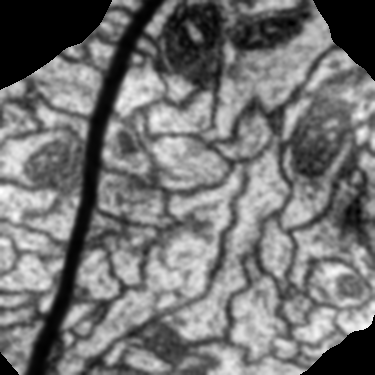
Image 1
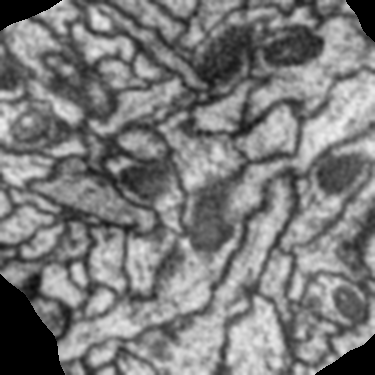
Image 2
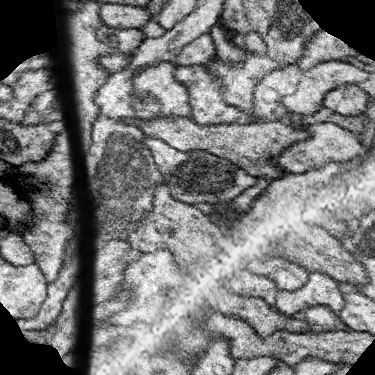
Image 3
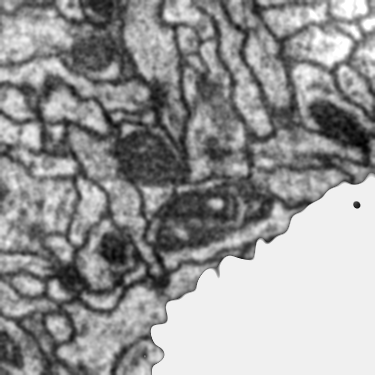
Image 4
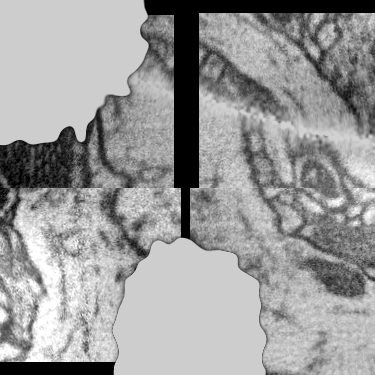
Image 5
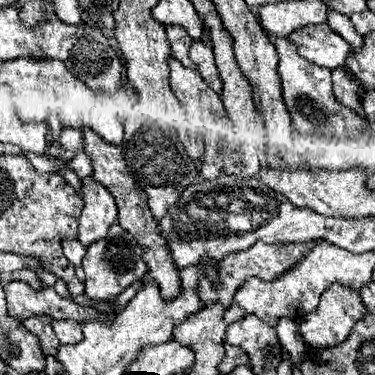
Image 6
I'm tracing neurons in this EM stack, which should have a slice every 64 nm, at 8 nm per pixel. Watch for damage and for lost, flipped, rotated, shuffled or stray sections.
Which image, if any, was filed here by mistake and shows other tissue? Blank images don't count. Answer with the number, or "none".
5

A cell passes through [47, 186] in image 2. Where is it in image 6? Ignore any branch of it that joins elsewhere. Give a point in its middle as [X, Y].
[109, 168]

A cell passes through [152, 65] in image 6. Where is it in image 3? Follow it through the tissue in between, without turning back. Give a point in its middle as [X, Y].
[313, 249]

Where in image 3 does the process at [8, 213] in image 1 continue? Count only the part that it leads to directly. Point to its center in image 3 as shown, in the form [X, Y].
[331, 141]

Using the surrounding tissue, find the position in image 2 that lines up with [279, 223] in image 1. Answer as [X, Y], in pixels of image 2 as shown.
[283, 242]

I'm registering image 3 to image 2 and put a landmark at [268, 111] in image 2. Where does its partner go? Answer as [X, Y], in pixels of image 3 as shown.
[113, 288]

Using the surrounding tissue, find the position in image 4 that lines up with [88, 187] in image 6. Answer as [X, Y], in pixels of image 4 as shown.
[81, 186]

